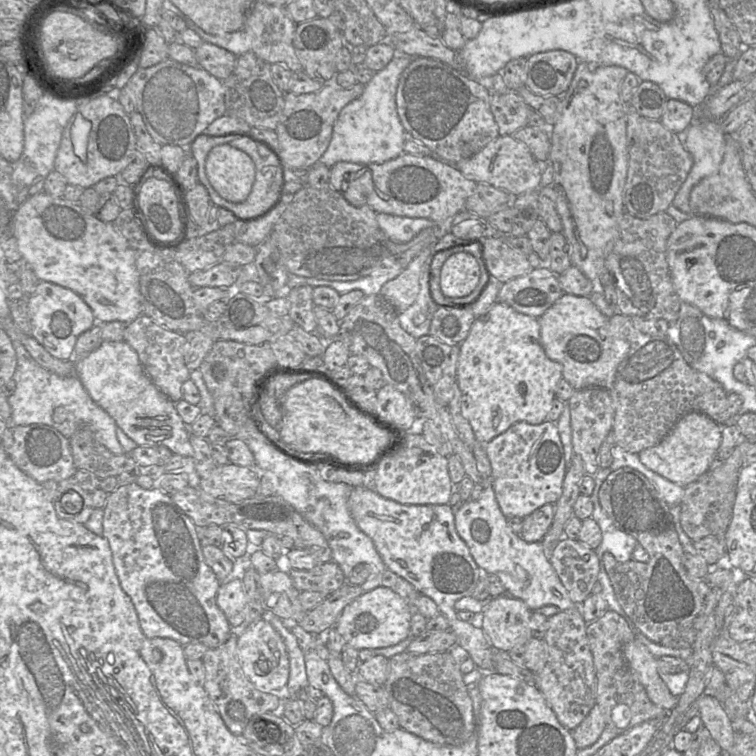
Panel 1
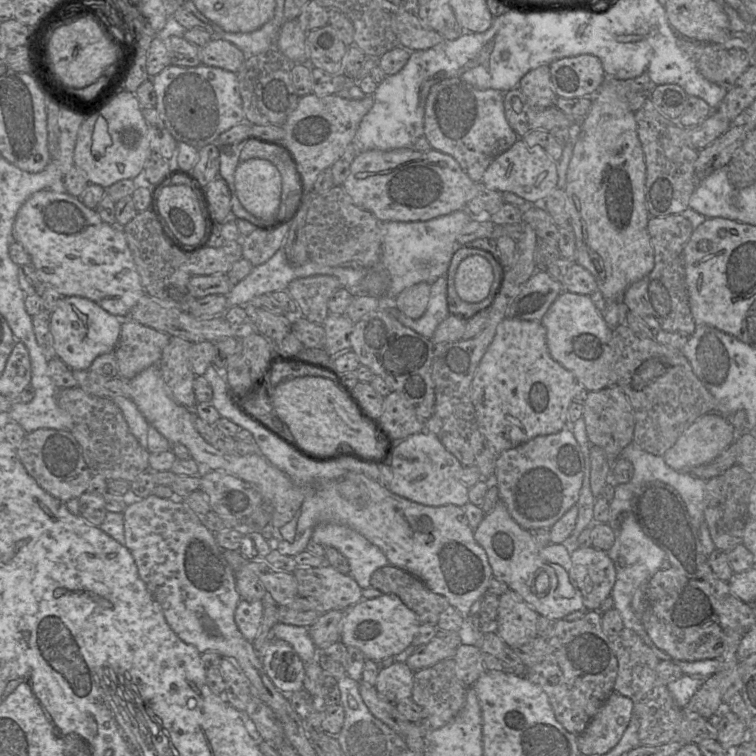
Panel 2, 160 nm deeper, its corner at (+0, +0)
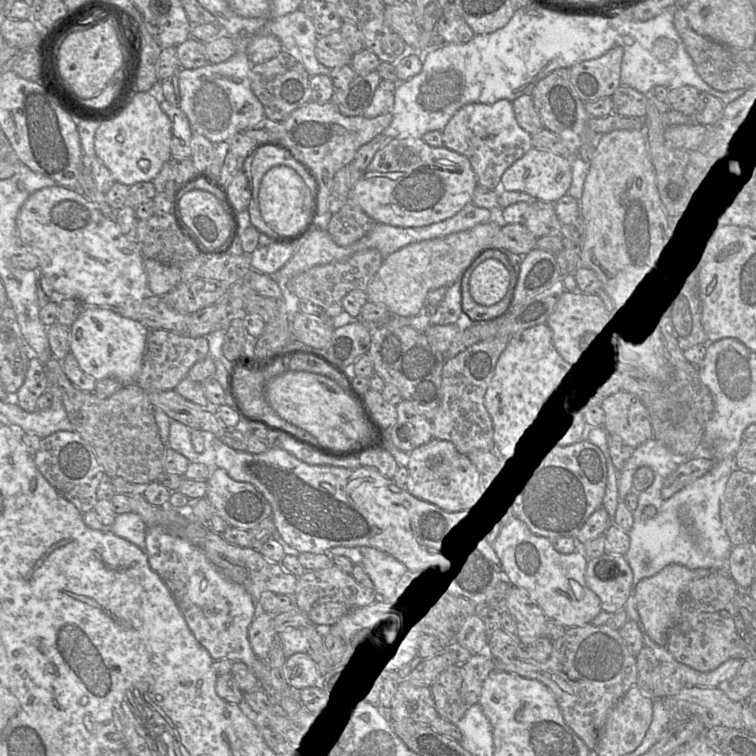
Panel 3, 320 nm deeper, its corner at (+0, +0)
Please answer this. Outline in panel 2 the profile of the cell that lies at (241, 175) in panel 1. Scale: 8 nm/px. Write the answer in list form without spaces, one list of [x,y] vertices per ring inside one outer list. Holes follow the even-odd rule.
[[[249,159],[241,161],[235,171],[234,186],[236,195],[243,206],[253,216],[272,221],[271,225],[280,224],[290,213],[289,196],[284,210],[280,210],[282,177],[277,167],[266,159]]]

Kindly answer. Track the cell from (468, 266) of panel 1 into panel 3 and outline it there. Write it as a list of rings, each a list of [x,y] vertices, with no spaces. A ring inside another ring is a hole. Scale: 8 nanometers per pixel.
[[[486,259],[472,272],[469,292],[473,300],[483,306],[492,306],[501,301],[510,286],[511,274],[496,259]]]

